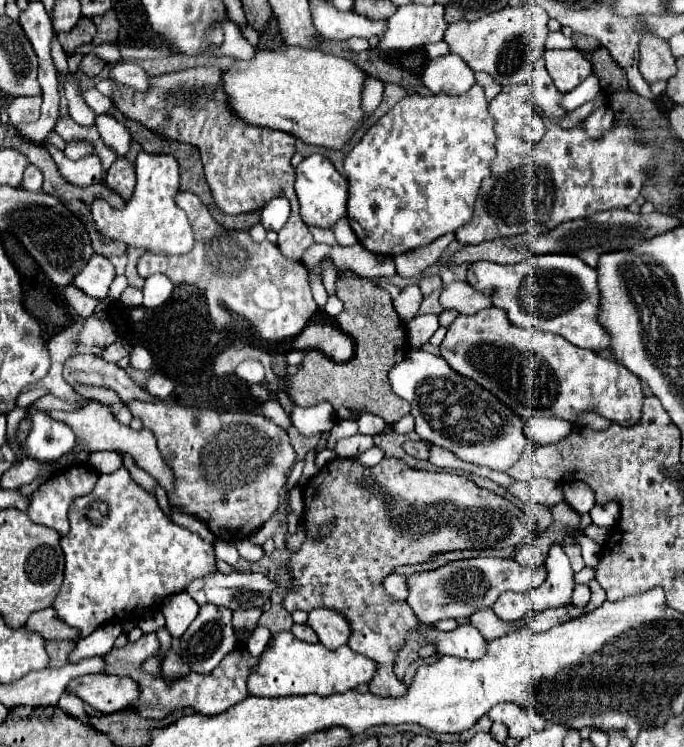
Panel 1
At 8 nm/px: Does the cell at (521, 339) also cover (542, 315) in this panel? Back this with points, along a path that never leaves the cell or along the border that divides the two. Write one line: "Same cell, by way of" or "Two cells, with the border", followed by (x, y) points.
Two cells, with the border (508, 316), (508, 320), (514, 326), (559, 334), (566, 338), (568, 342), (574, 344), (574, 346), (587, 348), (599, 353)

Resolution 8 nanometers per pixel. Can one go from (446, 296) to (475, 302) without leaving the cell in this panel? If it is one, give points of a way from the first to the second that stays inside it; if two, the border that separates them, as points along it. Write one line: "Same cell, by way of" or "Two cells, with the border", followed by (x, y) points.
Same cell, by way of (461, 302)

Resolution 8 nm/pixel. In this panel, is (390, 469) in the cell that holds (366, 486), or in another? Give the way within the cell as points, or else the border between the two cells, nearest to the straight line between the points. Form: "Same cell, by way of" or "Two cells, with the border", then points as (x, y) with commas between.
Same cell, by way of (387, 490)

